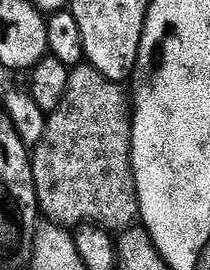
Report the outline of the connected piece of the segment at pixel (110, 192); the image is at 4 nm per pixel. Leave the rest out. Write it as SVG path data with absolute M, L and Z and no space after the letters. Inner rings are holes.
M82 64L72 67L67 80L67 96L54 114L48 115L43 140L32 151L33 179L40 213L50 223L73 228L80 224L100 226L110 232L120 232L139 218L137 189L133 175L133 111L131 98L122 83L107 80L103 72Z

